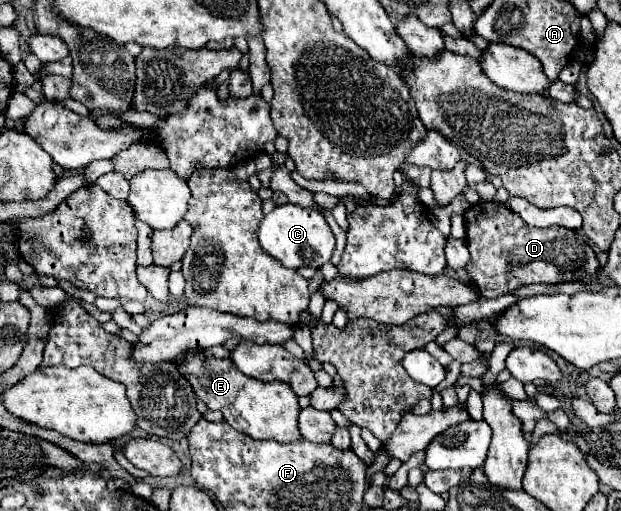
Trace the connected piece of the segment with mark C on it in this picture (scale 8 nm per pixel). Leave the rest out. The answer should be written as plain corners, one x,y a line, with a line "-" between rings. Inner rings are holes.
283,204
275,206
275,210
263,218
259,226
259,244
267,254
277,258
287,268
321,268
325,262
329,262
335,250
335,236
319,210

